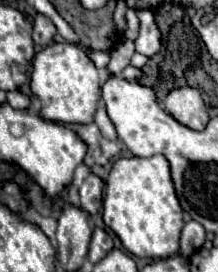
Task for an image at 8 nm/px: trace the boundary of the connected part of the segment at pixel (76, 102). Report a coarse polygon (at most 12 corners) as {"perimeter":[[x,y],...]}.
{"perimeter":[[51,43],[33,59],[39,115],[93,123],[99,71],[85,51]]}

